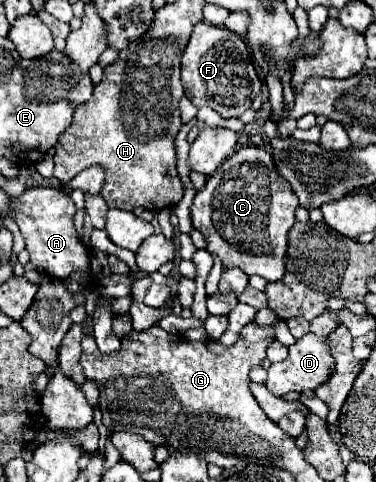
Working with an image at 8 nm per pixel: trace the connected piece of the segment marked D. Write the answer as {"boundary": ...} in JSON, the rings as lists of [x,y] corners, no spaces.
{"boundary":[[[312,333],[304,335],[302,339],[298,339],[288,353],[288,359],[282,363],[272,363],[268,367],[268,379],[266,379],[266,387],[274,393],[274,395],[286,395],[290,391],[302,393],[302,391],[314,391],[320,383],[324,383],[328,379],[328,375],[334,371],[332,369],[332,355],[330,355],[330,345],[326,337],[316,337]]]}

